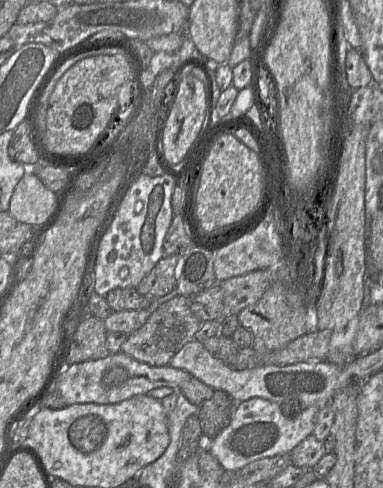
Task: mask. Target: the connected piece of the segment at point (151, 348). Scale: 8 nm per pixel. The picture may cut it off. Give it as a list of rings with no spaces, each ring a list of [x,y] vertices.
[[[178,295],[157,308],[153,308],[145,324],[131,333],[122,344],[121,352],[150,366],[167,366],[171,358],[184,345],[194,340],[194,336],[202,323],[190,309],[190,297]]]

